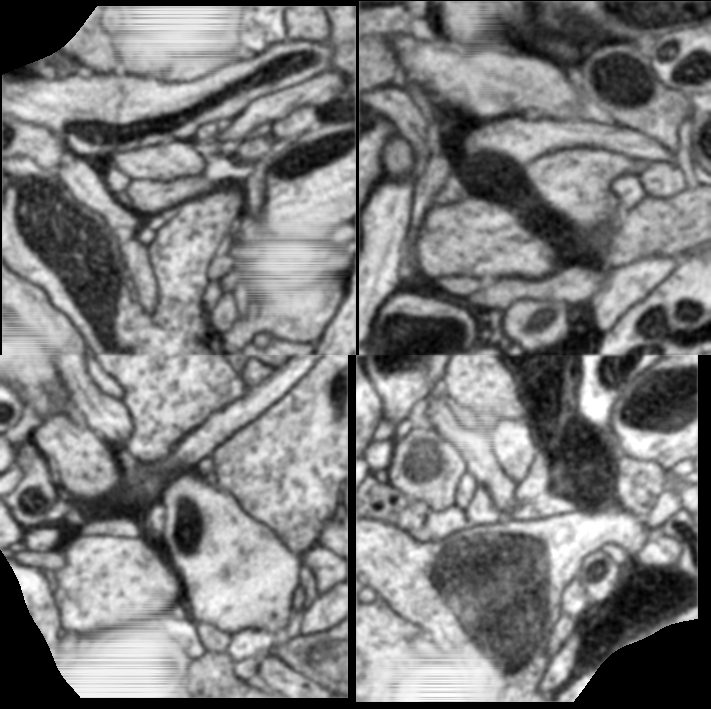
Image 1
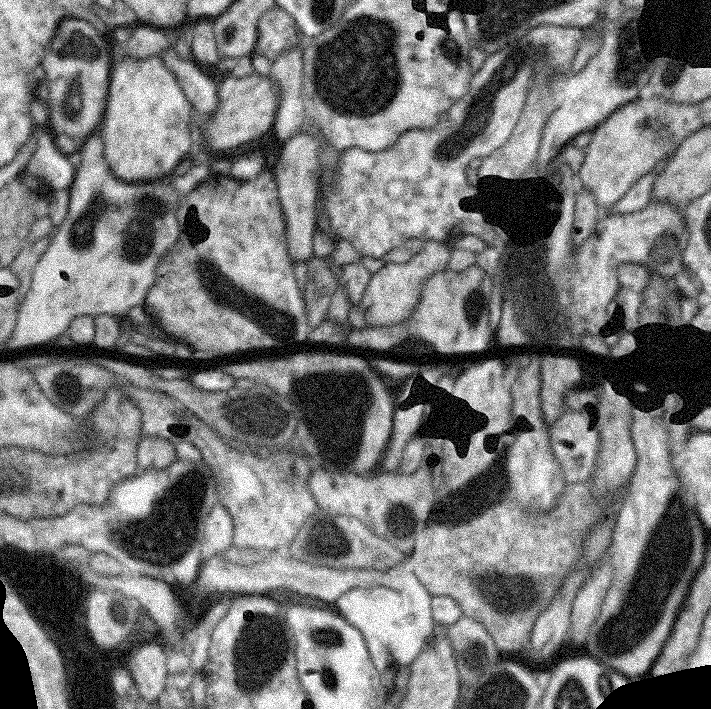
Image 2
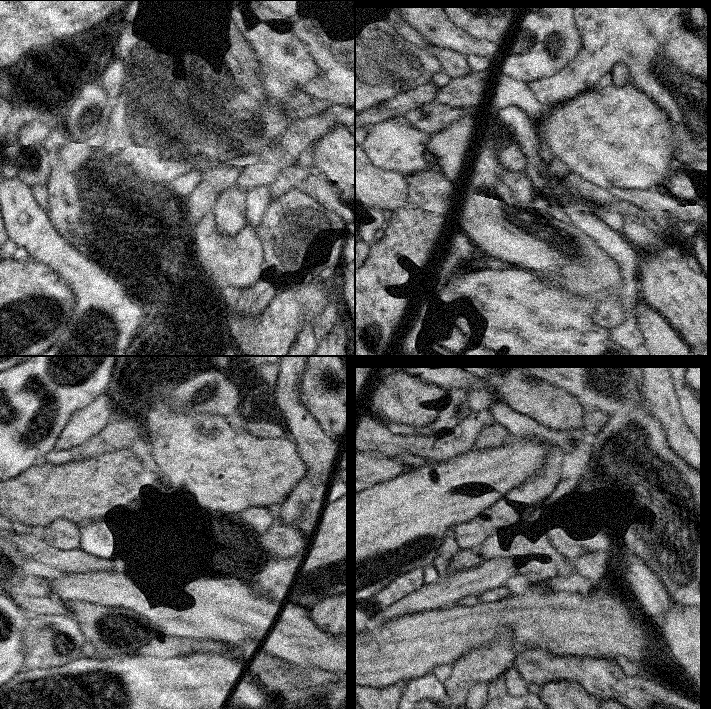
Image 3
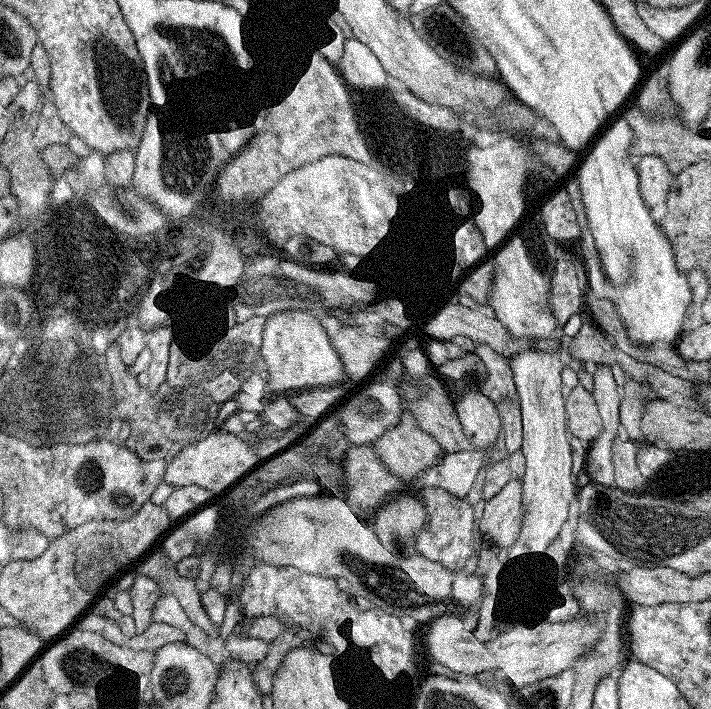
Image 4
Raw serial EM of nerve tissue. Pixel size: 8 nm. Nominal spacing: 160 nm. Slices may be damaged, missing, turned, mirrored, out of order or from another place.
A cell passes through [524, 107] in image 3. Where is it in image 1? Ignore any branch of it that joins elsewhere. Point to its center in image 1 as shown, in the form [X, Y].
[184, 630]

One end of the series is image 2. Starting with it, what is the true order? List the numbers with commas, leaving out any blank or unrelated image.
2, 1, 3, 4

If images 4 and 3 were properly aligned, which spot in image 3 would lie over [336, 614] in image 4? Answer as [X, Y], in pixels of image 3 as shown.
[561, 197]

